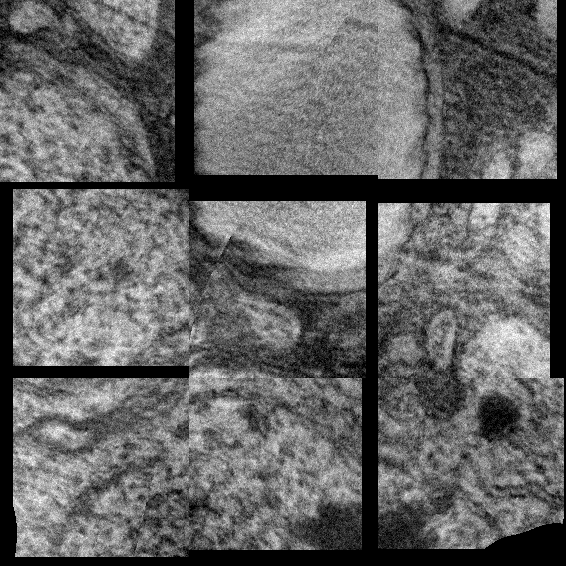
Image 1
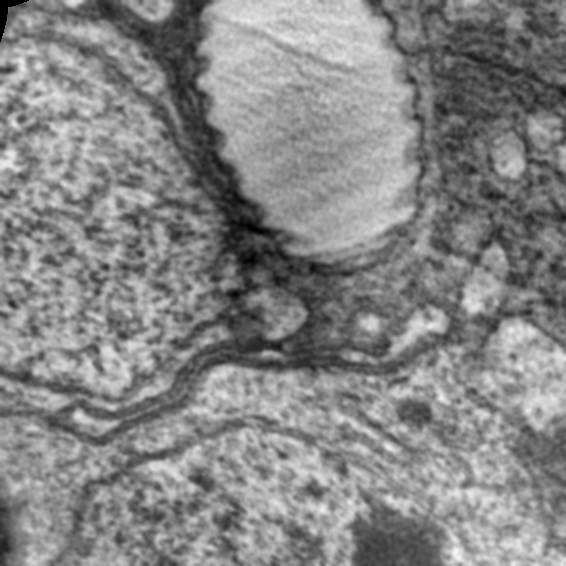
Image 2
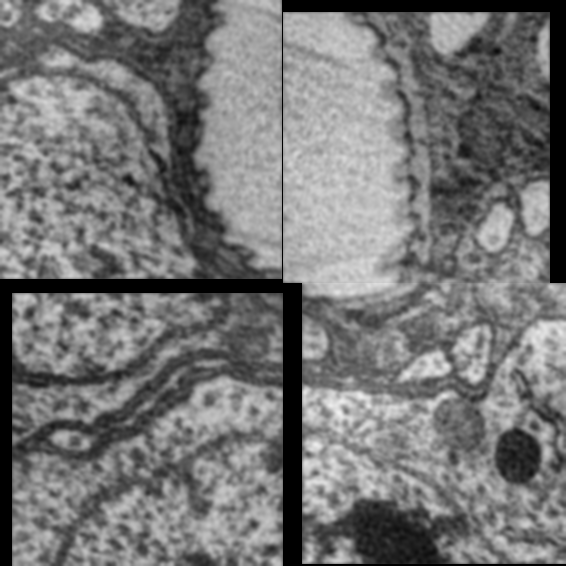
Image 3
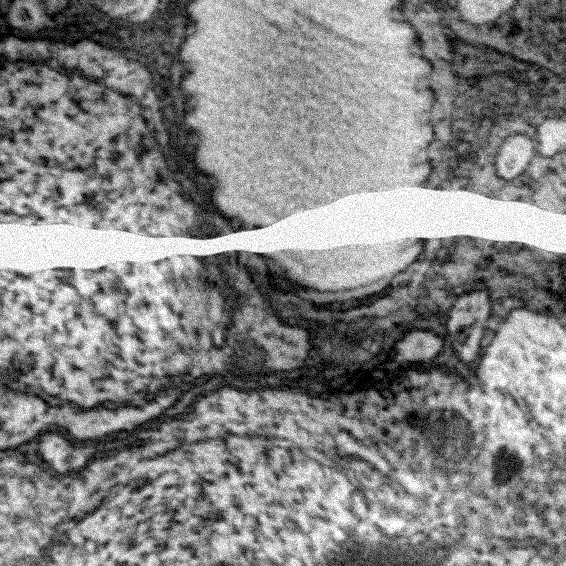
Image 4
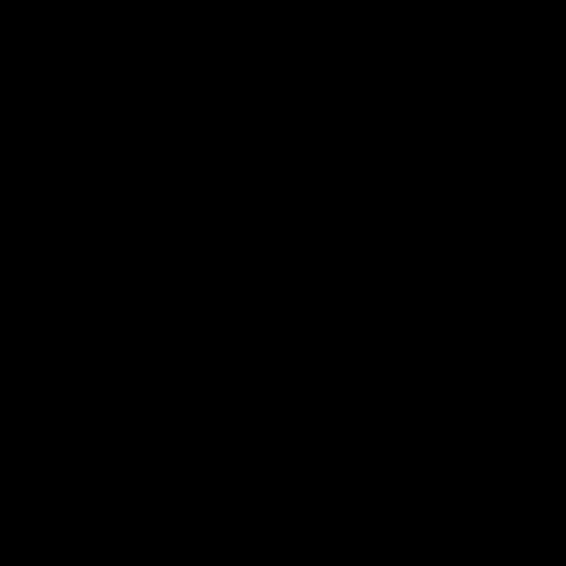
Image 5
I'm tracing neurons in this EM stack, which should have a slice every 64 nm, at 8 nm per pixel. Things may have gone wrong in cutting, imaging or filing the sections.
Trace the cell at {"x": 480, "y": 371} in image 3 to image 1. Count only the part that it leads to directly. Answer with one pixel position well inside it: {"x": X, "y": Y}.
{"x": 440, "y": 334}

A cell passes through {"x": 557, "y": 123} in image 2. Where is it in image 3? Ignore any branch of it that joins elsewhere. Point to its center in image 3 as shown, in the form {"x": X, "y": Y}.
{"x": 539, "y": 200}

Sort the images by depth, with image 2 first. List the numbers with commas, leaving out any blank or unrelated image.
2, 4, 1, 3

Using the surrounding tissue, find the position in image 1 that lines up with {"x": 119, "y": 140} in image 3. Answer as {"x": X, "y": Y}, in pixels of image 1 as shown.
{"x": 104, "y": 157}

